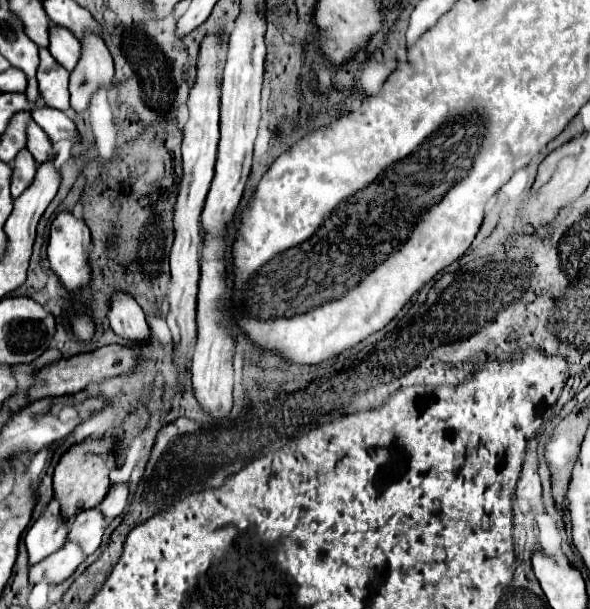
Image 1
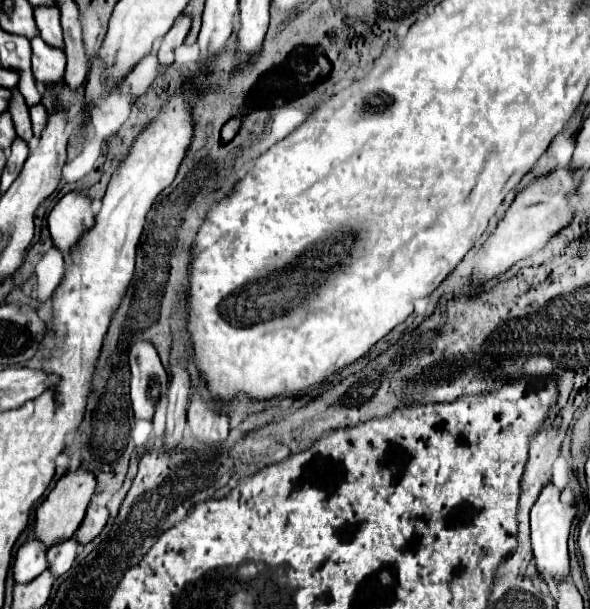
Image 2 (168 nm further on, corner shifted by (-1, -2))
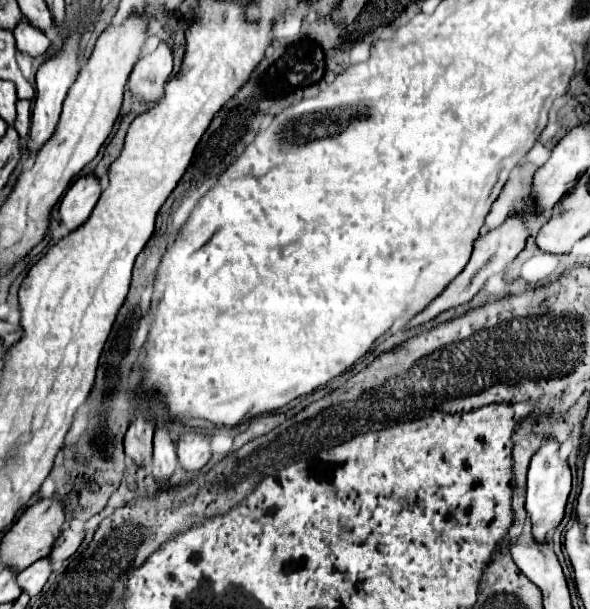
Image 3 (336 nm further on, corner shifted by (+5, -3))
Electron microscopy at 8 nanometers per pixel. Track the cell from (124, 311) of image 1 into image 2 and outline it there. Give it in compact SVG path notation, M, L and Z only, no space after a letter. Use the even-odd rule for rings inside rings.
M148 341L130 347L130 397L136 419L152 421L156 405L166 391L168 375L160 363L156 349Z

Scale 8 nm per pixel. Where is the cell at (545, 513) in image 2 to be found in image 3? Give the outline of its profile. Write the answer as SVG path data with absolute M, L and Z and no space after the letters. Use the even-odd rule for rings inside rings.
M548 440L542 448L534 454L528 470L528 498L526 498L526 512L532 522L532 536L536 542L546 542L548 534L556 530L566 514L568 496L572 490L572 476L570 468L564 460L558 458L558 444L556 440Z

